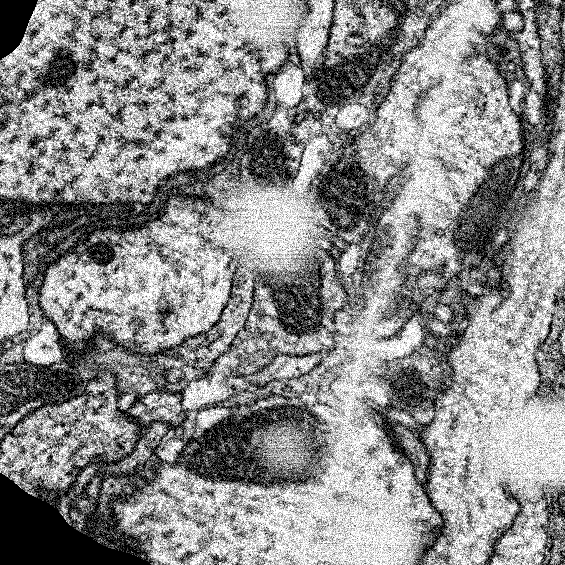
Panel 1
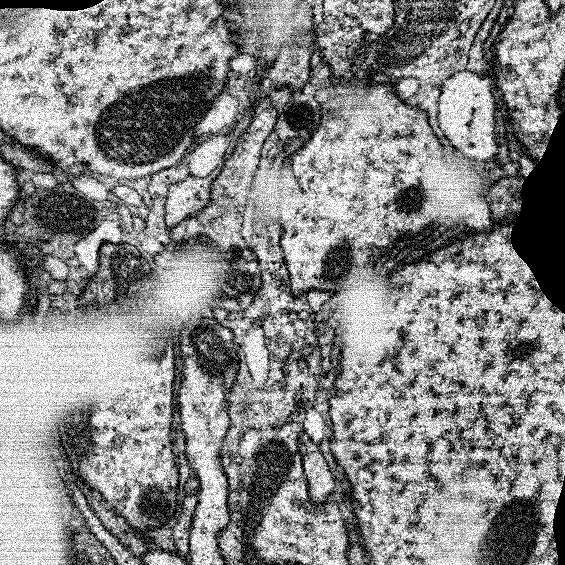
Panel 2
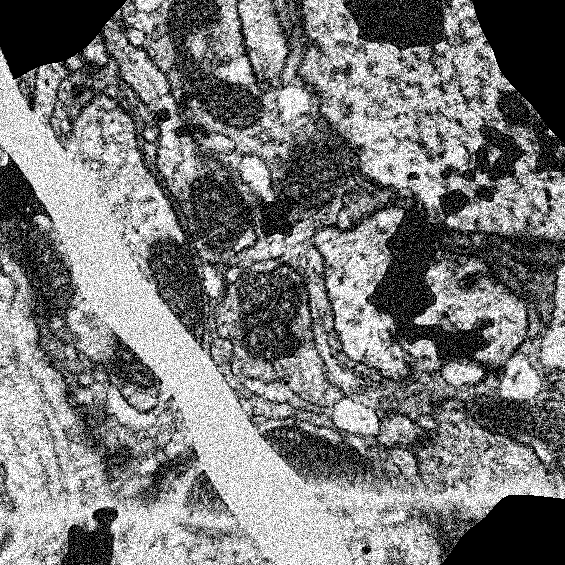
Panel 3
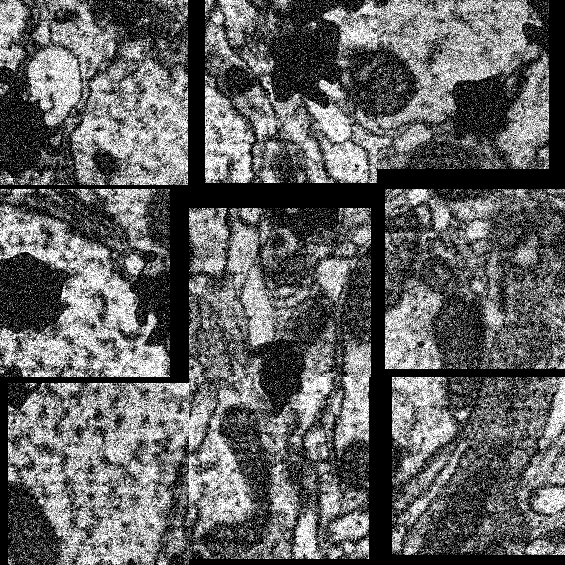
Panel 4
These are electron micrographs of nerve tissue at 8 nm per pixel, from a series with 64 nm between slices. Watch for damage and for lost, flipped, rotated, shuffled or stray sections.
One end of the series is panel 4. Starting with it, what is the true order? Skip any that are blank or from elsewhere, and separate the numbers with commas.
4, 2, 1, 3

